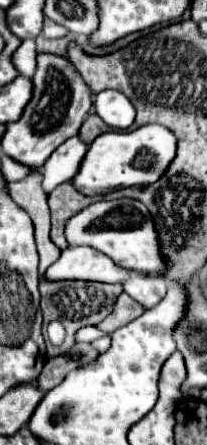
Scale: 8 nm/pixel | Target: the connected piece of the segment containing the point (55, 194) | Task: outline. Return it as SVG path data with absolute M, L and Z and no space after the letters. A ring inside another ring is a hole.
M64 182L48 194L48 204L50 204L50 212L52 212L50 238L60 250L64 250L69 246L64 238L66 220L72 218L74 212L80 212L82 208L92 204L92 198L76 192L70 182Z

